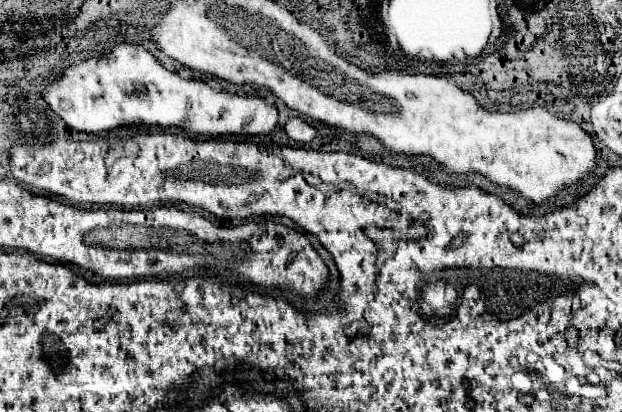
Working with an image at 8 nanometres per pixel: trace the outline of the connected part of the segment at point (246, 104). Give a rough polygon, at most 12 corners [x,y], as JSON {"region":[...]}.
{"region":[[143,45],[43,91],[71,129],[145,119],[195,135],[271,135],[261,97],[167,71]]}

